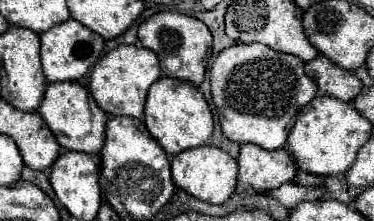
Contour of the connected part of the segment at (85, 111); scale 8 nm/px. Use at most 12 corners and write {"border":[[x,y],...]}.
{"border":[[76,81],[38,109],[60,147],[100,153],[106,113]]}

